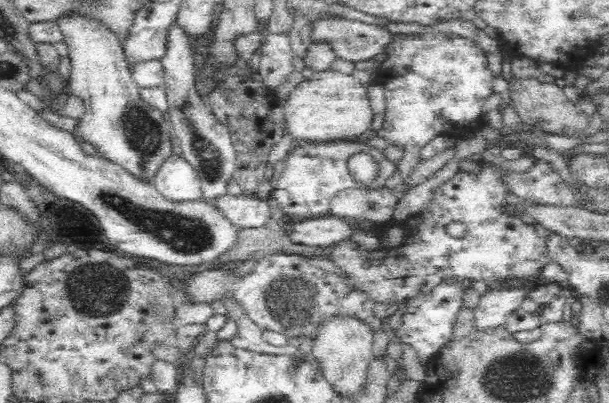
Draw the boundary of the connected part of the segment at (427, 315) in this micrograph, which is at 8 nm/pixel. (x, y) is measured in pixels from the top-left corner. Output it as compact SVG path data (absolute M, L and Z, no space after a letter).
M444 280L430 293L411 299L407 302L403 322L390 332L392 340L411 345L417 360L426 364L452 338L457 314L464 304L464 290L465 287L458 280Z

